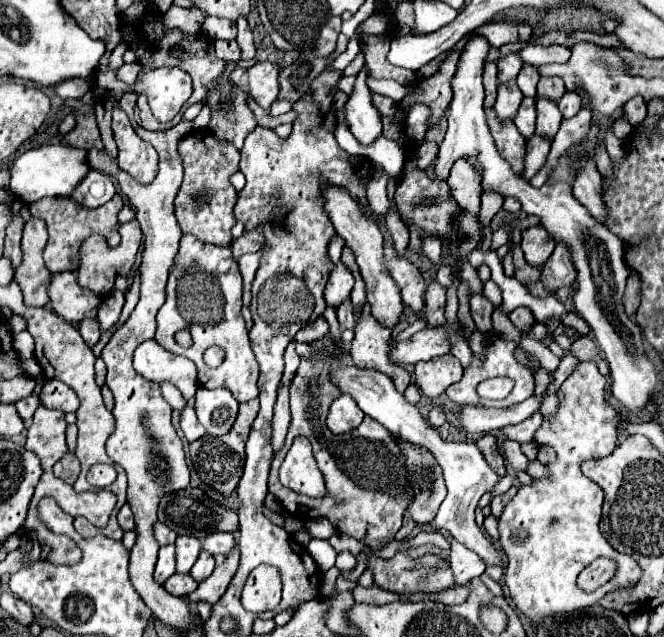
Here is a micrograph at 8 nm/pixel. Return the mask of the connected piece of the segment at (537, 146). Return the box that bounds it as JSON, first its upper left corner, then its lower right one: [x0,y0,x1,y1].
[523,135,551,181]

